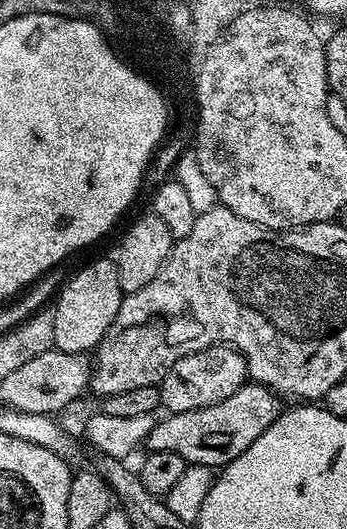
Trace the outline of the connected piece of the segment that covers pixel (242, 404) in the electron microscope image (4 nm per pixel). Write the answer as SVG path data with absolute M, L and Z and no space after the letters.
M245 384L226 400L209 404L209 408L195 408L193 412L167 414L156 421L149 432L145 446L148 451L177 452L188 464L222 468L228 466L281 413L281 399L268 386Z

